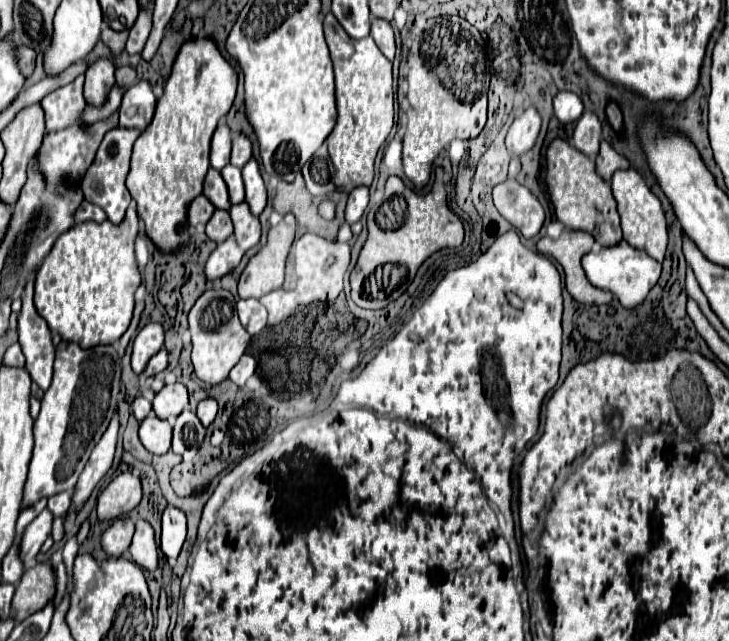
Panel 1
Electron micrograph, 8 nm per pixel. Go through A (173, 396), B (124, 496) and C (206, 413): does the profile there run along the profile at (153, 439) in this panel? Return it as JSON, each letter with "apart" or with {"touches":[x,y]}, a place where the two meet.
{"A":{"touches":[161,417]},"B":"apart","C":"apart"}

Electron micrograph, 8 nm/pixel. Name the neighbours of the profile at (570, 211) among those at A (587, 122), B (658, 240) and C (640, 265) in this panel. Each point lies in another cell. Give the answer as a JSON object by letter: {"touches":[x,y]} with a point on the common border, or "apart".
{"A":{"touches":[581,151]},"B":{"touches":[616,209]},"C":{"touches":[610,245]}}

